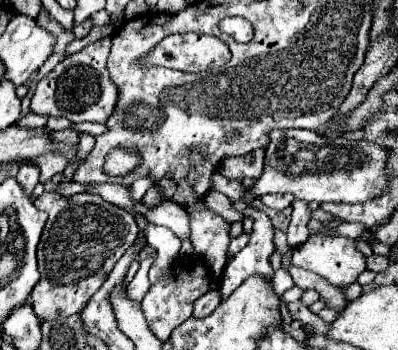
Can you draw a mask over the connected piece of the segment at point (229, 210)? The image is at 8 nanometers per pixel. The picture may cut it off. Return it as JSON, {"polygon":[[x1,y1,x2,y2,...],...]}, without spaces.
{"polygon":[[211,190,204,198,204,203,231,224,238,221,242,222,244,219,244,215,233,208,231,200,218,191]]}

